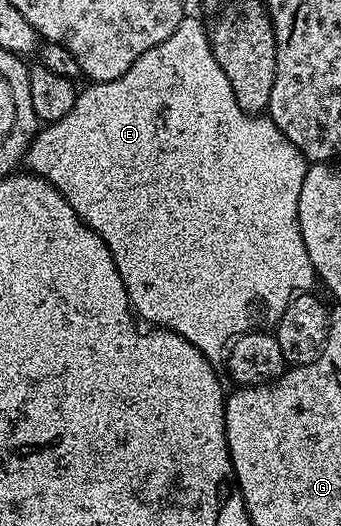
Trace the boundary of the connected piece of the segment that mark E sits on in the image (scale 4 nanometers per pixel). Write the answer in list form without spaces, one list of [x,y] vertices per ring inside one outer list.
[[[184,17],[161,41],[161,45],[153,45],[149,53],[141,53],[137,61],[121,77],[104,83],[92,82],[75,96],[73,109],[61,117],[61,121],[40,126],[35,138],[27,146],[25,167],[28,172],[48,179],[73,205],[77,217],[85,225],[89,225],[109,245],[109,253],[113,253],[113,261],[117,265],[117,273],[127,290],[127,302],[134,314],[144,324],[154,325],[185,337],[205,358],[219,361],[233,340],[244,332],[252,330],[255,314],[259,307],[264,307],[273,317],[279,317],[299,292],[310,292],[317,283],[313,265],[309,261],[309,253],[305,249],[305,241],[301,237],[301,225],[297,217],[297,201],[301,197],[301,185],[305,181],[309,161],[290,143],[277,129],[277,125],[266,114],[250,115],[237,105],[237,97],[233,97],[233,85],[229,85],[229,77],[225,77],[225,69],[217,65],[217,57],[213,57],[211,40],[205,30],[205,23],[199,19]]]

